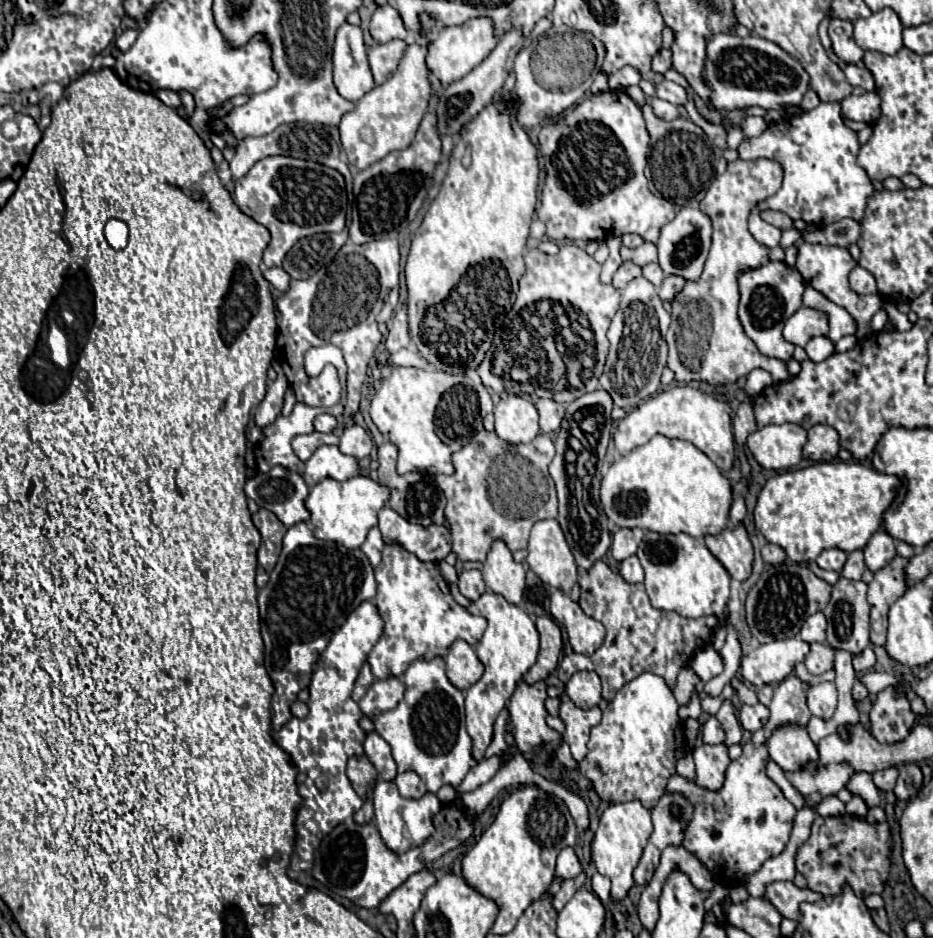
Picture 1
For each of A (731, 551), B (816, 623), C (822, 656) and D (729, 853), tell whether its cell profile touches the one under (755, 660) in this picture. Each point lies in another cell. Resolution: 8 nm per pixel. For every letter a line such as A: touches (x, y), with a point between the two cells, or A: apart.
A: apart
B: touches (804, 640)
C: touches (807, 653)
D: touches (783, 679)

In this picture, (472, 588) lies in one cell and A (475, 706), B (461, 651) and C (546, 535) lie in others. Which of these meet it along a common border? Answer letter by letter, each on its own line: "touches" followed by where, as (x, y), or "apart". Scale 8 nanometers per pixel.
A: touches (479, 597)
B: apart
C: apart

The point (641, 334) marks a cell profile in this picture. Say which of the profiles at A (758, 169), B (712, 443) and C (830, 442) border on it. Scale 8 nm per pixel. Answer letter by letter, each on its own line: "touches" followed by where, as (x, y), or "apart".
A: touches (668, 353)
B: touches (645, 399)
C: apart

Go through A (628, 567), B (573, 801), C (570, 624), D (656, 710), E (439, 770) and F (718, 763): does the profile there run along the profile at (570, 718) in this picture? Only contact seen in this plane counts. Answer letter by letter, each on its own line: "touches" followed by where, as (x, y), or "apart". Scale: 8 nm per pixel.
A: apart
B: apart
C: apart
D: touches (589, 735)
E: apart
F: apart

